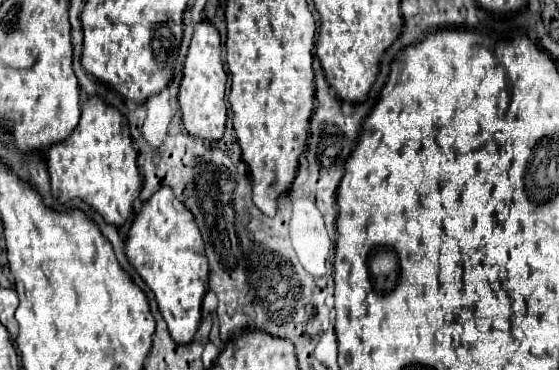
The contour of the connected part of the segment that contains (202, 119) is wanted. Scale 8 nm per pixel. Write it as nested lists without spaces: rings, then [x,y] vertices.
[[[201,21],[195,25],[193,39],[183,65],[183,79],[179,85],[179,109],[185,129],[205,141],[219,141],[225,131],[227,107],[225,107],[225,85],[227,73],[221,63],[221,39],[219,31],[209,23]]]

